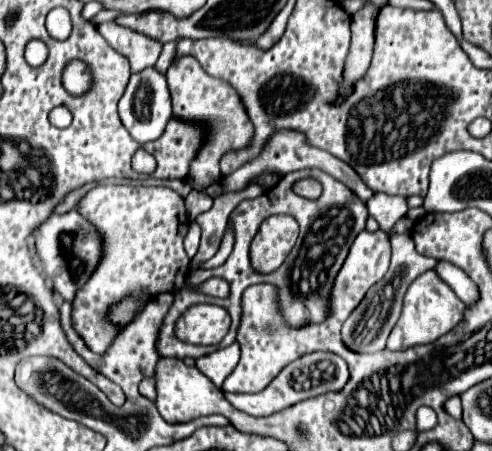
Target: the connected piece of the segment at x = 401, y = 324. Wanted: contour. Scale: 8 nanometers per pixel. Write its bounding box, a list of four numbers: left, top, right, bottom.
[388,270,464,350]

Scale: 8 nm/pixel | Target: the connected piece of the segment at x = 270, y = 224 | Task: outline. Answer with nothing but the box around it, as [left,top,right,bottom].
[250,216,298,272]

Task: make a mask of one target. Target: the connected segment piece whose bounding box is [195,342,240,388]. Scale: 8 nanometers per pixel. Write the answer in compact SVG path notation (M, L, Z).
M230 344L228 348L216 350L212 354L204 356L204 358L196 359L198 370L202 370L210 380L219 388L226 377L234 370L234 366L240 360L240 344Z

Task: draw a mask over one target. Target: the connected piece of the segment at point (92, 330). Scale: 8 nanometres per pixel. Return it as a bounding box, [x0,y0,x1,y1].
[72,186,190,352]

